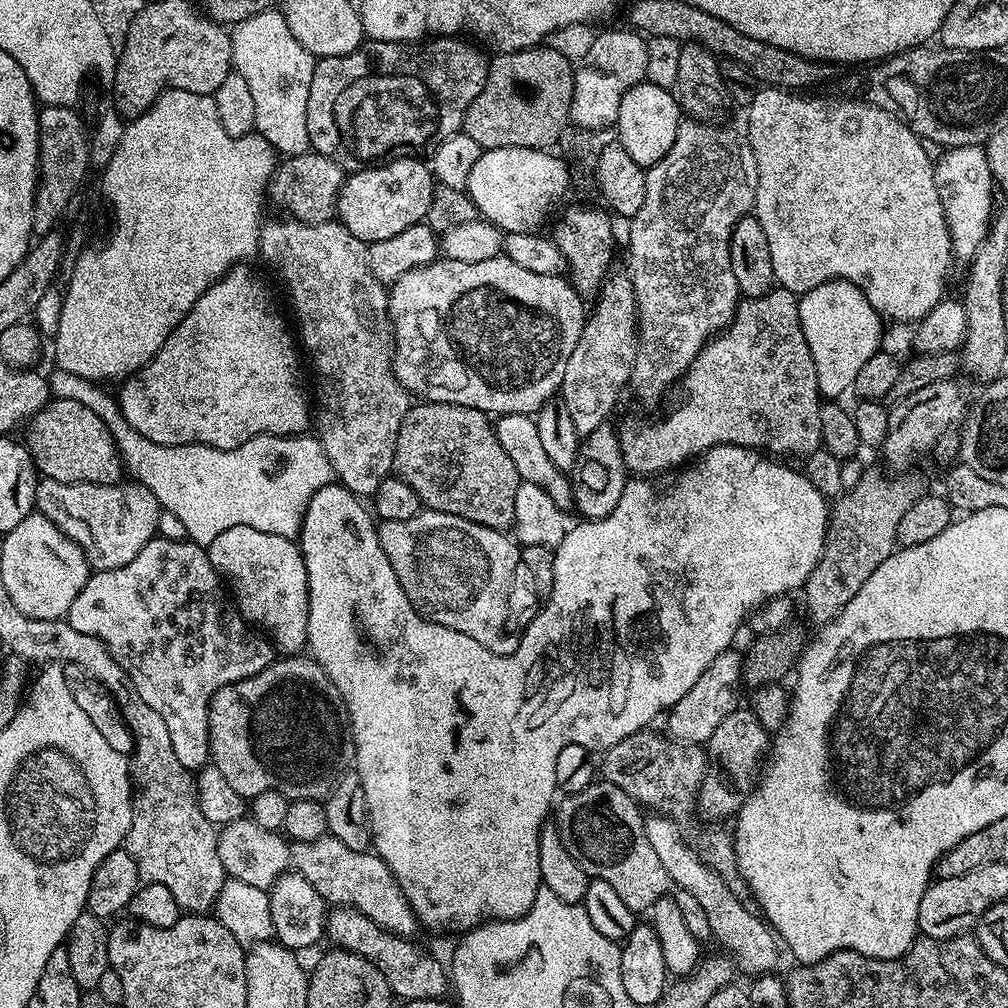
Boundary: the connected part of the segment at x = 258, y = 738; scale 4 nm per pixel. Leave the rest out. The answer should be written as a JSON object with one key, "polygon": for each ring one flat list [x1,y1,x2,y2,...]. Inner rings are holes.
{"polygon":[[288,654,283,658,273,659,272,664,266,666,266,670,262,670,245,680,239,680,233,684,222,686,222,690,218,690,210,702,208,733,210,734,210,750,212,751,210,757,211,763,218,770,222,770,224,777,230,781,230,786,234,786,234,790,238,790,238,794,242,794,245,798,251,798,258,794,266,794,271,788,276,788,278,784,276,782,276,775,279,772,284,772,282,791,290,802,293,800,327,801,328,796,336,788,336,783,340,781,340,777,353,767,356,758,356,738,352,734,352,725,348,723,348,707,346,706,346,702,342,698,342,694,338,694,338,686,334,686,334,682,330,682,326,670,322,670,322,666,318,666,316,660,304,654]]}

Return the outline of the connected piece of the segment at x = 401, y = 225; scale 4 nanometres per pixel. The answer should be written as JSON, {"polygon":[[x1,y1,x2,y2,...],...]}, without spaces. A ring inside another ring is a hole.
{"polygon":[[403,156,401,160,351,173,336,199,336,216,354,238,370,245,382,238,394,238,394,234,402,234,402,230,421,223,430,210,435,189,431,167,423,159]]}

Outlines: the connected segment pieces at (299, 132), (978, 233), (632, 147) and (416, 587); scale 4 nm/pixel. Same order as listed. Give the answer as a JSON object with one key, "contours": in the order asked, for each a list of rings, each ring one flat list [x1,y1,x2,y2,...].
{"contours":[[[269,10,262,14,254,14,254,18,246,18,246,22,235,25,232,33,232,67,246,78,250,85,250,95,254,98,254,114,256,115,255,131,270,142,277,153,285,157,301,156,311,149,310,134,306,130,306,110,308,109,308,95,310,82,314,78,317,57,311,56,290,34,290,26,286,26,286,18,278,10]],[[979,144,949,148,943,155,934,164,934,182,938,186,938,198,944,207,952,238,952,255,957,261,971,262,978,246,982,246,988,237,988,225,994,219,994,181,990,174,990,162,986,162,986,154]],[[636,84,622,98,622,106,618,106,618,118,614,125,618,142,638,162,638,166,645,170,660,161,674,146,674,138,678,134,682,123,680,101,669,89,657,84]],[[433,508,421,510,414,518,402,522,385,520,378,531,382,550,386,550,386,558,390,558,390,566,394,566,402,590,406,590,421,616,450,630,458,630,458,634,470,634,474,642,482,642,482,646,494,654,514,654,517,641,507,625,508,599,517,579,516,567,519,569,522,564,522,552,511,535]]]}

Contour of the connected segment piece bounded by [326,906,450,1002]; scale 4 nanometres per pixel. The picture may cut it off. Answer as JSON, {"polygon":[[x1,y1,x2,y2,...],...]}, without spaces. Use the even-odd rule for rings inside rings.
{"polygon":[[333,907,328,914,328,923,326,925,326,936,331,943,337,948,345,948,348,952,358,954,362,958,366,958,370,962,374,962,374,966,378,966,378,970,382,970,382,974,386,978,386,982,390,986,393,997,399,998,401,1001,407,1002,418,999,445,999,450,992,450,972,447,967,444,968,431,956,428,952,423,952,418,945,409,937,396,936,392,932,387,932,382,926,378,926,370,918,366,918,366,914,362,914,353,908]]}

